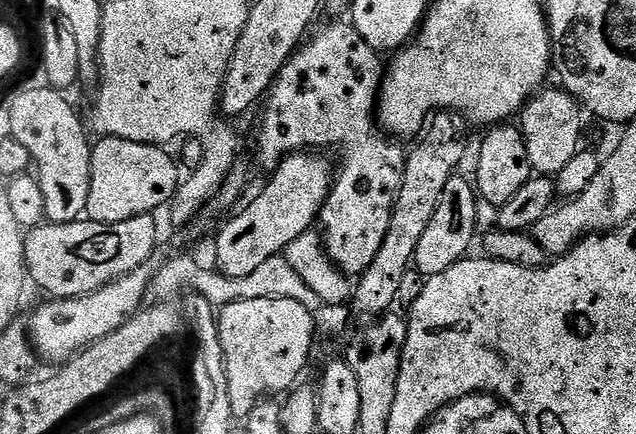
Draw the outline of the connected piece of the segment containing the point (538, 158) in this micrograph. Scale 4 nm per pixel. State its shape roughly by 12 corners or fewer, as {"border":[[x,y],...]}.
{"border":[[564,89],[525,104],[519,129],[537,176],[582,149],[582,107]]}

